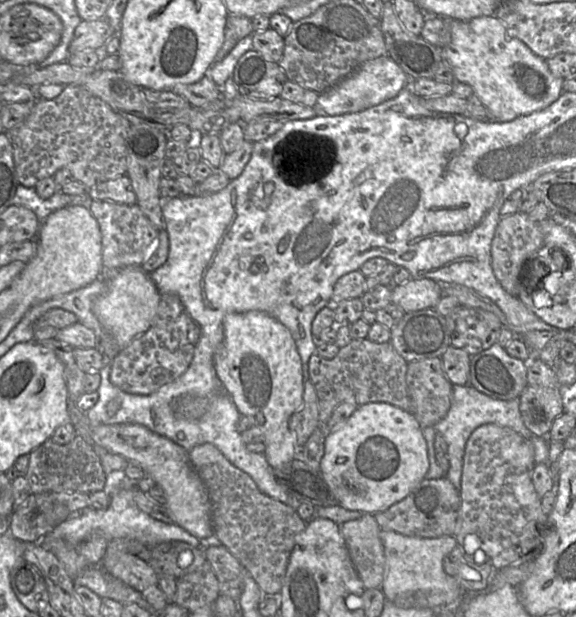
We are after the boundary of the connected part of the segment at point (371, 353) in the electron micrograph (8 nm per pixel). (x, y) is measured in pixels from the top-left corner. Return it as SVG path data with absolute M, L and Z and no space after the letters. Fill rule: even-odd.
M367 338L352 339L332 359L313 353L308 362L308 370L318 398L320 424L326 425L335 408L343 402L356 405L385 402L413 413L406 384L407 366L408 362L390 342L376 343Z

